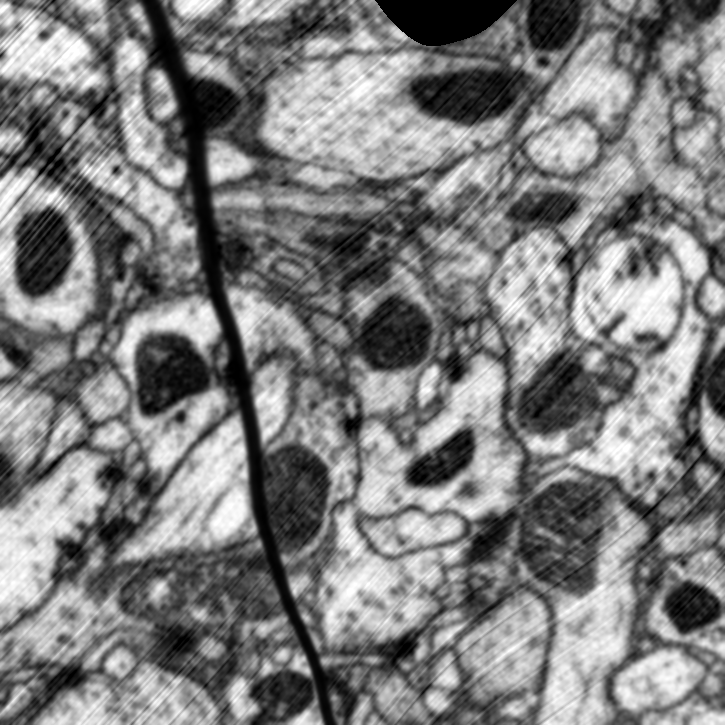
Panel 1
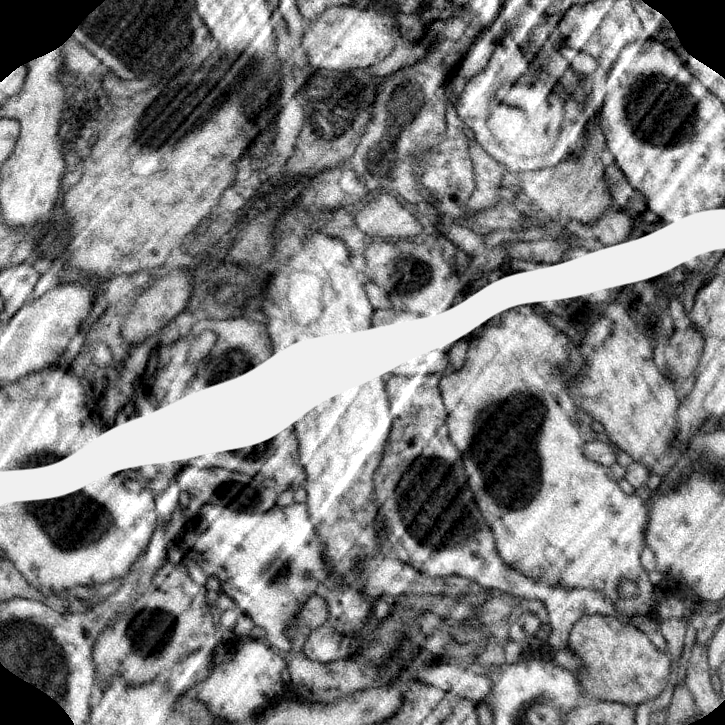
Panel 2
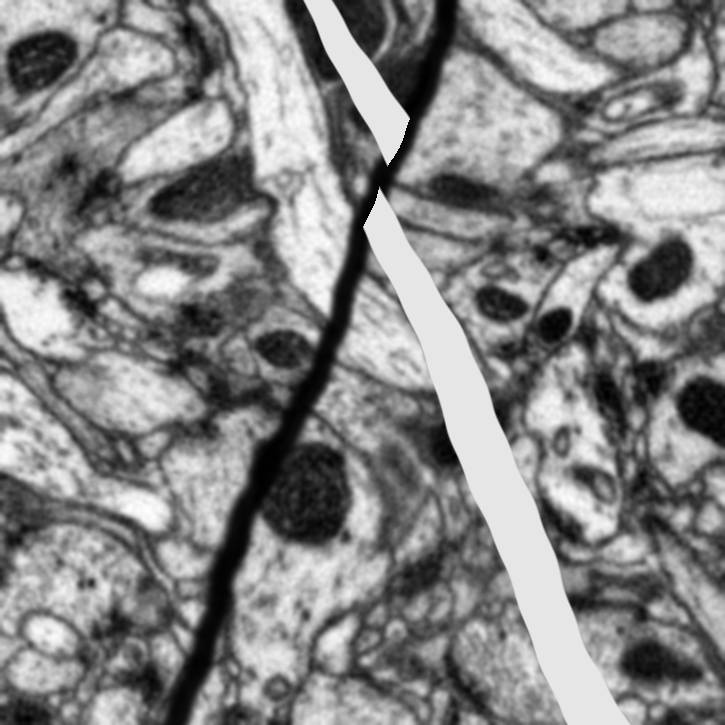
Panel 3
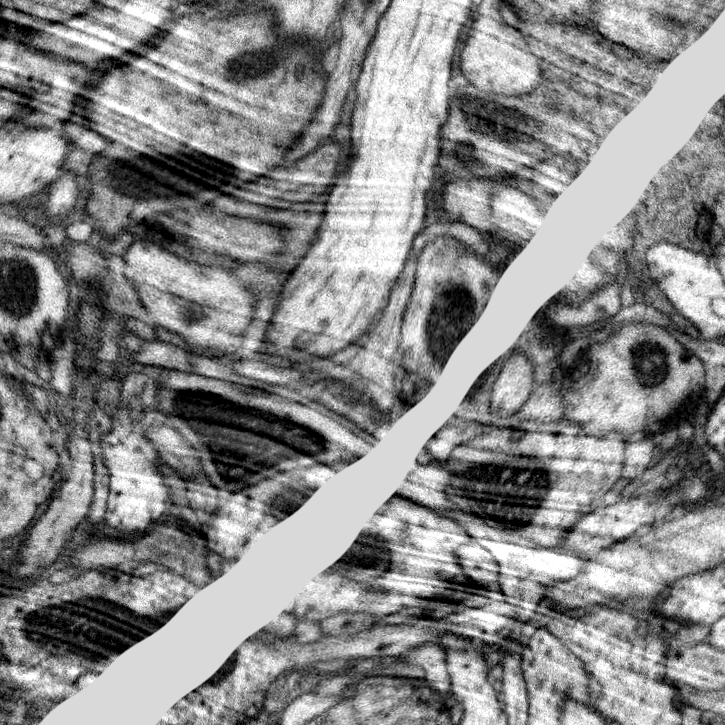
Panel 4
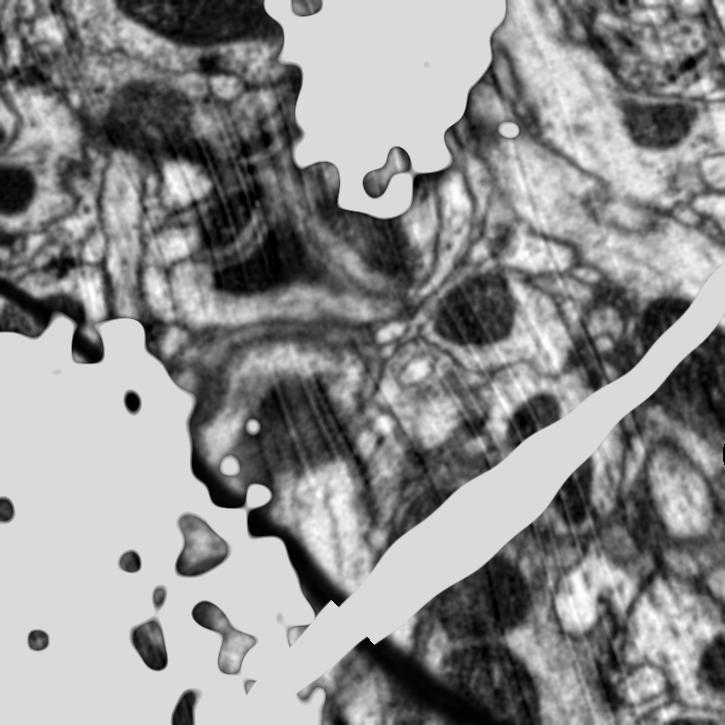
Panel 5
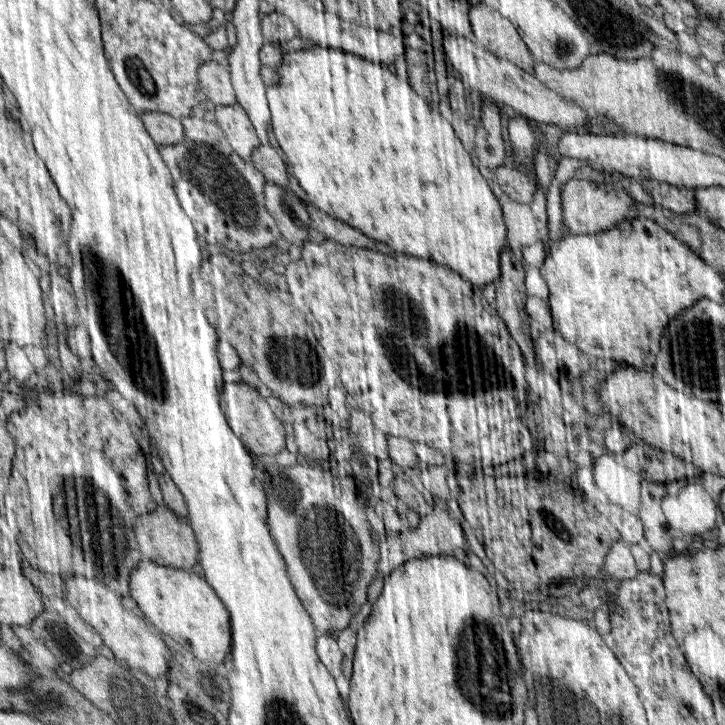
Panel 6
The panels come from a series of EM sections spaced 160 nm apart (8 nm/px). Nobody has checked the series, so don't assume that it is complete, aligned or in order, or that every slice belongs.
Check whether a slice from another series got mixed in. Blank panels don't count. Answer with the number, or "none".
6

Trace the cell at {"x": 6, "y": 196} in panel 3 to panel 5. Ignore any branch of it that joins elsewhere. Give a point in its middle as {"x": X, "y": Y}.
{"x": 644, "y": 682}

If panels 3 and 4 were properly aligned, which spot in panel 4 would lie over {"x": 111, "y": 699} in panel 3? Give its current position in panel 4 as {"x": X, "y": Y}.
{"x": 661, "y": 699}

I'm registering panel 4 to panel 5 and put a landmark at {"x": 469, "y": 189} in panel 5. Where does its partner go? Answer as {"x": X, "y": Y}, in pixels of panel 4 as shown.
{"x": 475, "y": 586}

